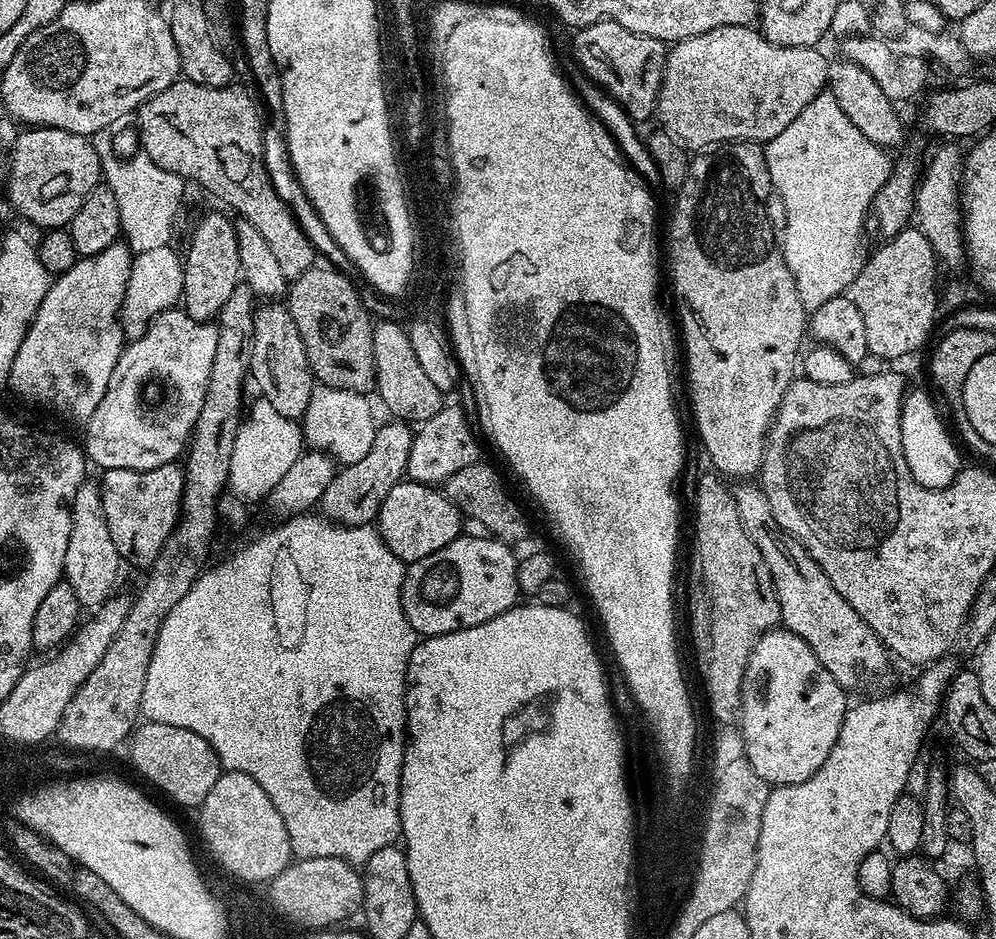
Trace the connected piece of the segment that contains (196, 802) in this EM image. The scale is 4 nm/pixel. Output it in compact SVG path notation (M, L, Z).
M141 723L130 737L132 764L153 784L161 788L170 799L184 808L199 809L200 803L210 794L214 782L221 774L220 759L216 751L198 738L194 730L182 730L182 726Z

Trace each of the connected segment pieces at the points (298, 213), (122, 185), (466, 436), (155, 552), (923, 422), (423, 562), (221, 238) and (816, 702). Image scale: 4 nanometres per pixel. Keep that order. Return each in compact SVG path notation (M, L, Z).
M285 106L281 108L266 108L268 113L268 121L264 133L264 165L266 166L267 176L271 180L271 185L274 186L275 193L278 198L286 202L292 213L295 214L295 220L302 226L303 233L310 238L310 242L315 246L317 253L331 267L338 269L344 276L354 278L359 275L357 267L354 266L352 260L342 250L342 246L338 246L334 236L330 234L330 230L326 230L326 224L322 222L321 216L314 210L313 203L310 202L309 196L301 186L300 180L293 169L292 159L289 158L289 150L287 143L287 128L285 126Z
M103 128L96 131L90 139L99 156L103 181L117 199L120 228L125 243L133 253L145 253L146 250L169 245L184 196L184 178L158 166L143 151L131 157L120 157L113 148L113 138L113 129Z
M446 404L433 418L423 421L413 435L407 477L434 486L448 480L458 470L477 463L481 459L480 446L469 422L469 415L458 404Z
M179 463L158 466L158 470L103 469L101 476L104 477L99 477L98 480L102 494L102 514L106 518L106 526L110 526L110 538L114 538L114 546L121 561L128 563L129 560L141 570L147 570L155 563L165 542L176 528L176 523L180 521L184 502L184 474L185 469Z
M909 391L905 395L904 405L900 411L900 429L906 466L910 466L910 474L914 474L916 481L927 488L950 486L962 471L960 452L956 449L956 444L952 441L935 402L926 393Z
M462 534L454 542L442 546L442 550L434 550L434 554L407 565L402 586L402 606L412 629L424 638L441 636L490 622L490 618L498 618L498 614L517 607L516 596L521 595L516 573L518 556L512 552L515 551L501 540L470 538Z
M216 212L204 215L190 234L182 263L184 270L181 303L184 311L192 318L213 321L241 279L235 223Z
M777 626L771 628L769 632L763 632L750 654L748 665L744 671L744 681L740 687L738 731L742 741L743 759L748 760L750 766L754 766L758 778L762 778L770 786L806 782L806 778L810 778L818 770L818 766L822 766L822 762L826 762L826 754L830 754L830 750L834 750L834 742L838 742L838 730L842 730L844 715L850 707L850 700L844 696L847 696L845 688L838 682L834 682L834 674L830 674L830 670L826 670L826 666L822 666L822 662L818 662L818 658L814 658L814 650L810 650L810 646L806 646L806 642L802 642L802 638L798 634L788 631L783 626Z

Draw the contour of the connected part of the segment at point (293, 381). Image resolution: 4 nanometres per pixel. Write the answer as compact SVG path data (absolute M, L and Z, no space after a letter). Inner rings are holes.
M264 302L256 309L254 318L254 350L252 351L251 379L260 383L262 396L273 406L289 413L303 414L310 402L314 387L312 367L306 358L306 346L290 310L284 302Z

